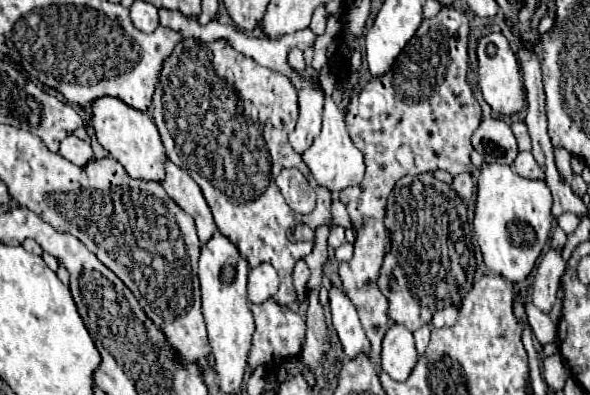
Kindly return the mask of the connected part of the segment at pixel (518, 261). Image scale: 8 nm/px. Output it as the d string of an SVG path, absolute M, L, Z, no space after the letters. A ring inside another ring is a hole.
M488 164L482 168L480 172L480 178L478 178L478 200L476 200L476 216L474 216L474 232L478 236L478 244L480 244L480 250L482 250L482 258L484 258L484 264L500 274L502 278L510 280L510 282L524 282L528 278L528 274L532 272L534 264L536 264L536 258L540 256L544 244L548 242L548 236L550 236L550 226L552 226L552 214L550 214L550 208L552 208L552 194L550 194L550 188L546 186L544 180L528 180L528 178L522 178L518 176L510 166L506 164ZM522 232L526 232L524 236L530 236L530 242L518 242L516 240L522 240Z

